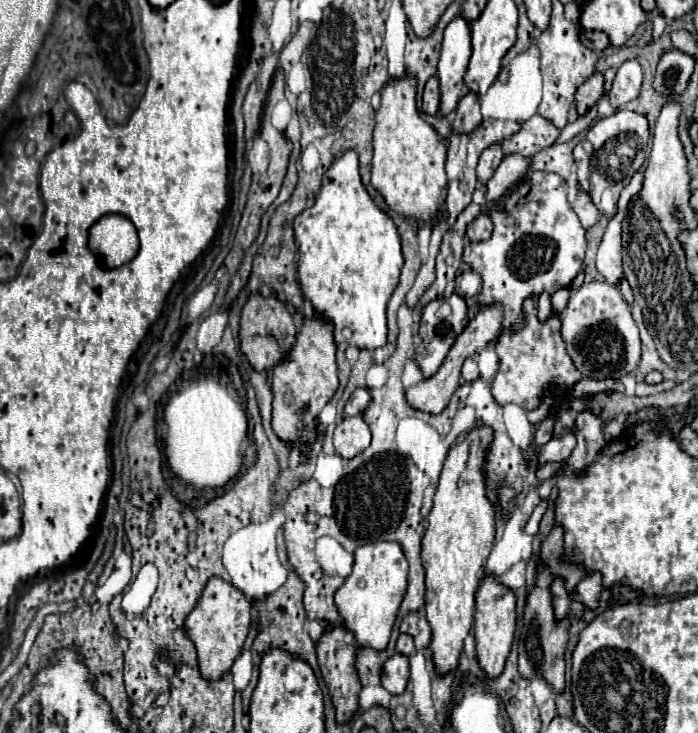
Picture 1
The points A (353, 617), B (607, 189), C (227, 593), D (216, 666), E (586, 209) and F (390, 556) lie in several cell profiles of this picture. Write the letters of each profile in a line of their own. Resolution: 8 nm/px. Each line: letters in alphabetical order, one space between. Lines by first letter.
A F
B
C D
E

